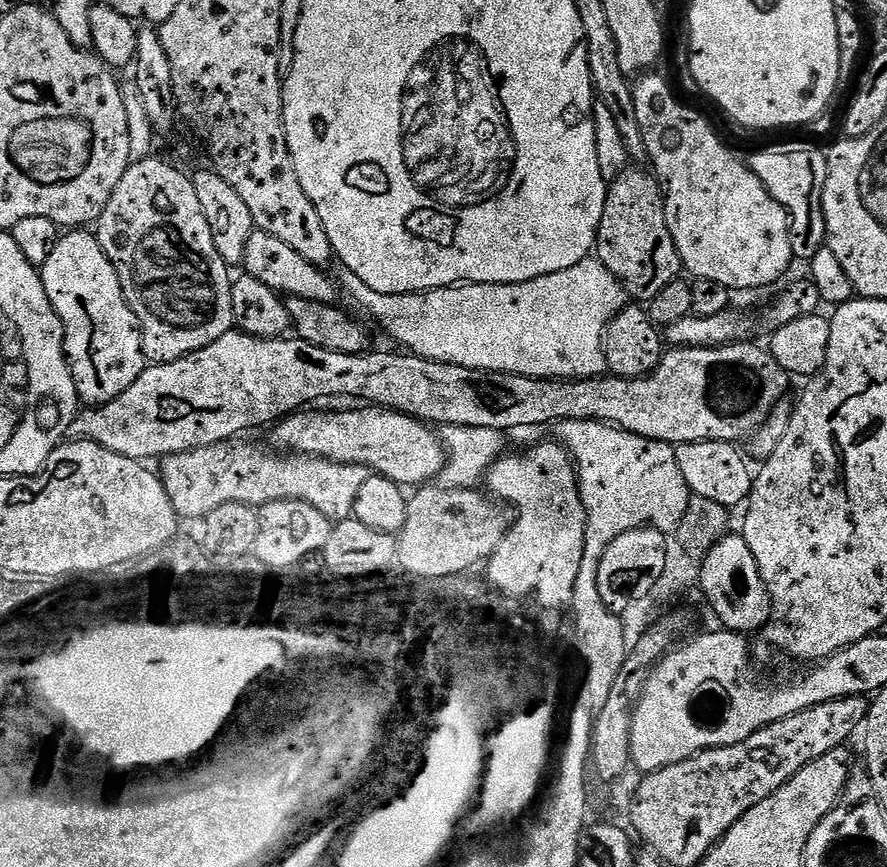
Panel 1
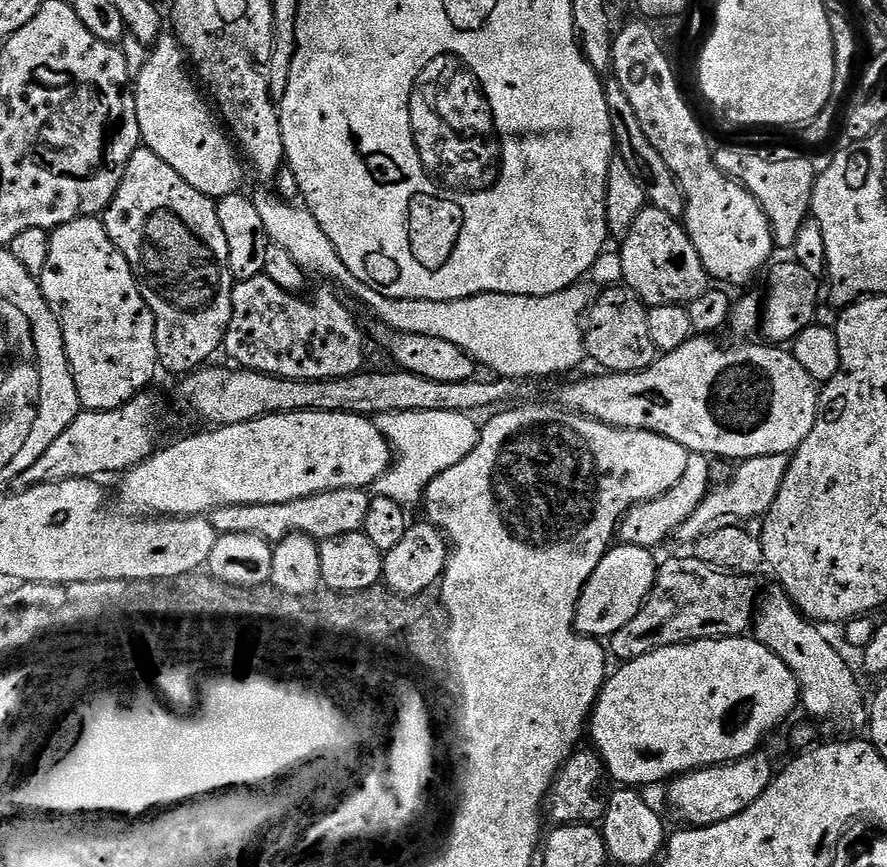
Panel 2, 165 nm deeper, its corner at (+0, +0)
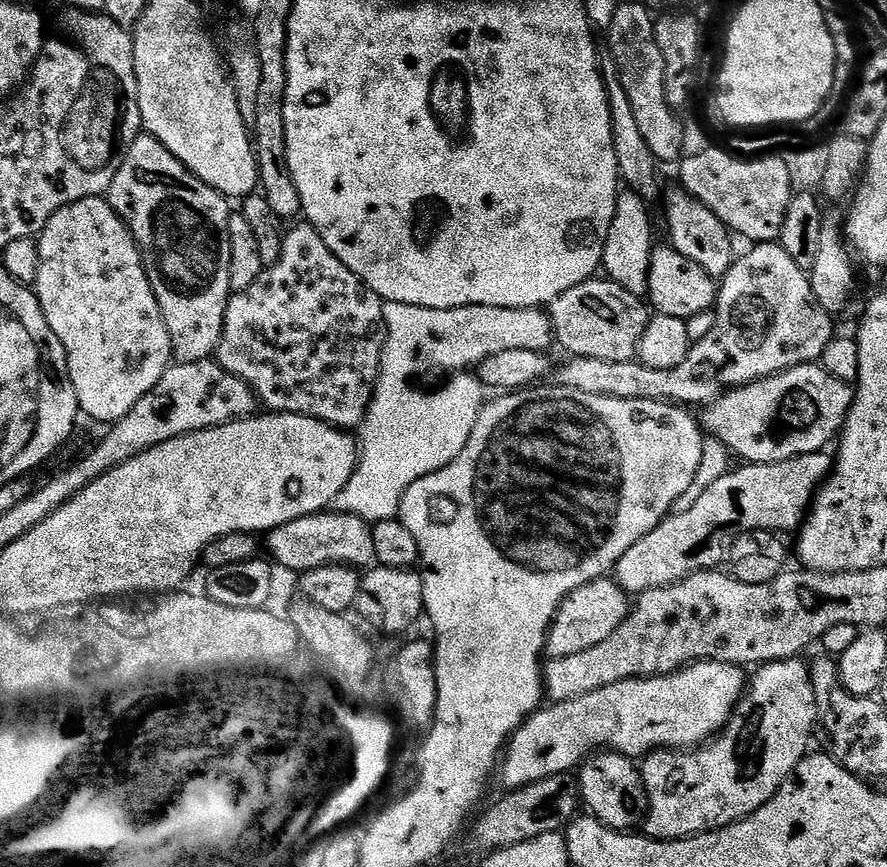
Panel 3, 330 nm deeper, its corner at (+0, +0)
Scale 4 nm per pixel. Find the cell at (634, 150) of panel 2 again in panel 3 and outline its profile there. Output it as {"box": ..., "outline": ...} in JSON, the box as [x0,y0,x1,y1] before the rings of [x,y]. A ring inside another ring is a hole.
{"box":[662,187,738,278],"outline":[[[675,187],[669,192],[667,189],[662,196],[664,220],[668,223],[667,243],[674,250],[678,250],[678,254],[690,258],[690,262],[698,262],[698,266],[702,266],[706,274],[714,278],[724,277],[738,256],[738,251],[736,252],[735,246],[732,245],[733,233],[728,231],[728,227],[714,214],[714,210],[702,206],[702,202],[698,202],[698,198],[690,195],[684,187]]]}

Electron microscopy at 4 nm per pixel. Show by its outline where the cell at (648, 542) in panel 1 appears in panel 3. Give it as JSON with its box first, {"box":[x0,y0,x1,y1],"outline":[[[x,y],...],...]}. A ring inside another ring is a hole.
{"box":[547,578,629,658],"outline":[[[601,578],[590,581],[586,586],[578,586],[578,590],[571,592],[556,611],[548,631],[547,655],[551,658],[566,658],[569,654],[590,650],[590,646],[598,646],[598,642],[606,642],[606,638],[610,638],[610,634],[622,626],[629,611],[629,593],[623,592],[615,579]]]}

